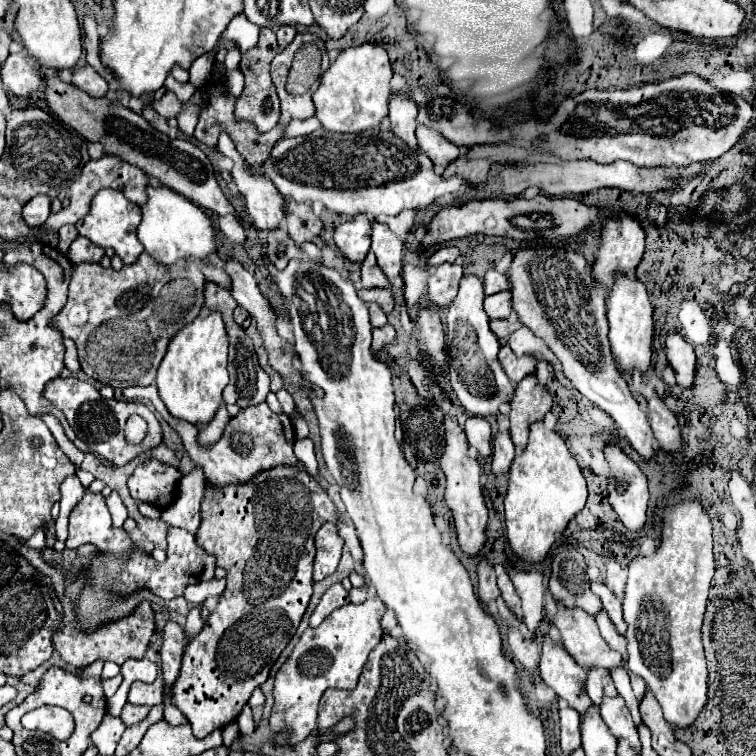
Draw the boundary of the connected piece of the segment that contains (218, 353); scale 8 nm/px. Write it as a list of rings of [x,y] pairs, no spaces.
[[[208,308],[196,320],[184,324],[168,344],[168,352],[160,362],[156,386],[168,412],[180,420],[192,424],[208,424],[216,410],[224,404],[222,390],[228,384],[228,334],[222,314],[216,308]]]

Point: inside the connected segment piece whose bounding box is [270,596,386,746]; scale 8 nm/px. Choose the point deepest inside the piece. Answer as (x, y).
(331, 656)

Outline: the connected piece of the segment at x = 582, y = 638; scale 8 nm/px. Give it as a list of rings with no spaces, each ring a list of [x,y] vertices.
[[[556,602],[556,614],[550,624],[560,632],[568,654],[584,668],[602,666],[606,670],[622,666],[622,656],[600,636],[596,620],[580,608],[566,608]]]

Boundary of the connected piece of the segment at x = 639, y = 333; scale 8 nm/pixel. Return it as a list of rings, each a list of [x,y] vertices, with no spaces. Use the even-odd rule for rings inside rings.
[[[618,272],[614,286],[608,288],[606,294],[606,316],[610,324],[610,346],[612,354],[618,360],[618,364],[632,372],[634,368],[640,372],[646,372],[650,368],[652,358],[652,334],[654,334],[654,320],[652,320],[652,306],[648,302],[648,294],[644,284],[636,278],[634,272]]]

